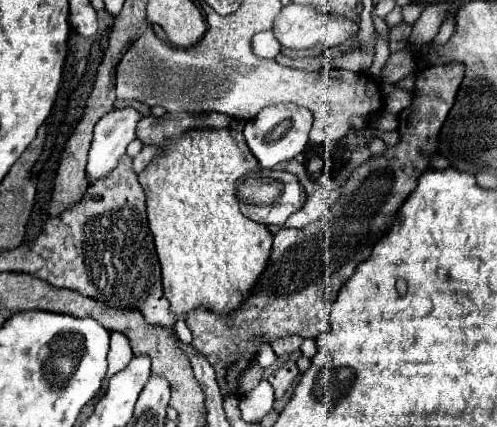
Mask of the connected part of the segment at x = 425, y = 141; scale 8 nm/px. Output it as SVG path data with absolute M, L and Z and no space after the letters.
M449 62L431 66L417 76L415 98L409 108L399 112L399 144L357 166L341 186L337 202L323 218L297 230L281 228L273 236L269 262L239 308L229 312L225 318L203 306L187 314L187 324L193 332L191 344L209 358L225 398L235 394L239 374L257 354L259 344L273 342L275 338L289 334L317 338L329 330L331 304L335 302L341 284L353 276L361 260L369 258L375 242L387 234L397 210L415 190L419 176L431 168L431 158L439 152L439 128L453 108L463 72L463 64Z

